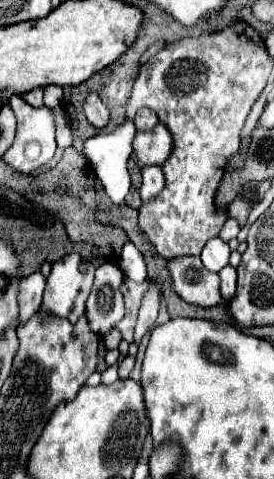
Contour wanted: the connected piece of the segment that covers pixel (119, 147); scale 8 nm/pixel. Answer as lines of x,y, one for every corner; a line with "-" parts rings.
125,118
113,132
93,136
85,142
85,158
115,204
123,204
131,188
127,160
133,150
133,134
135,124
133,120

